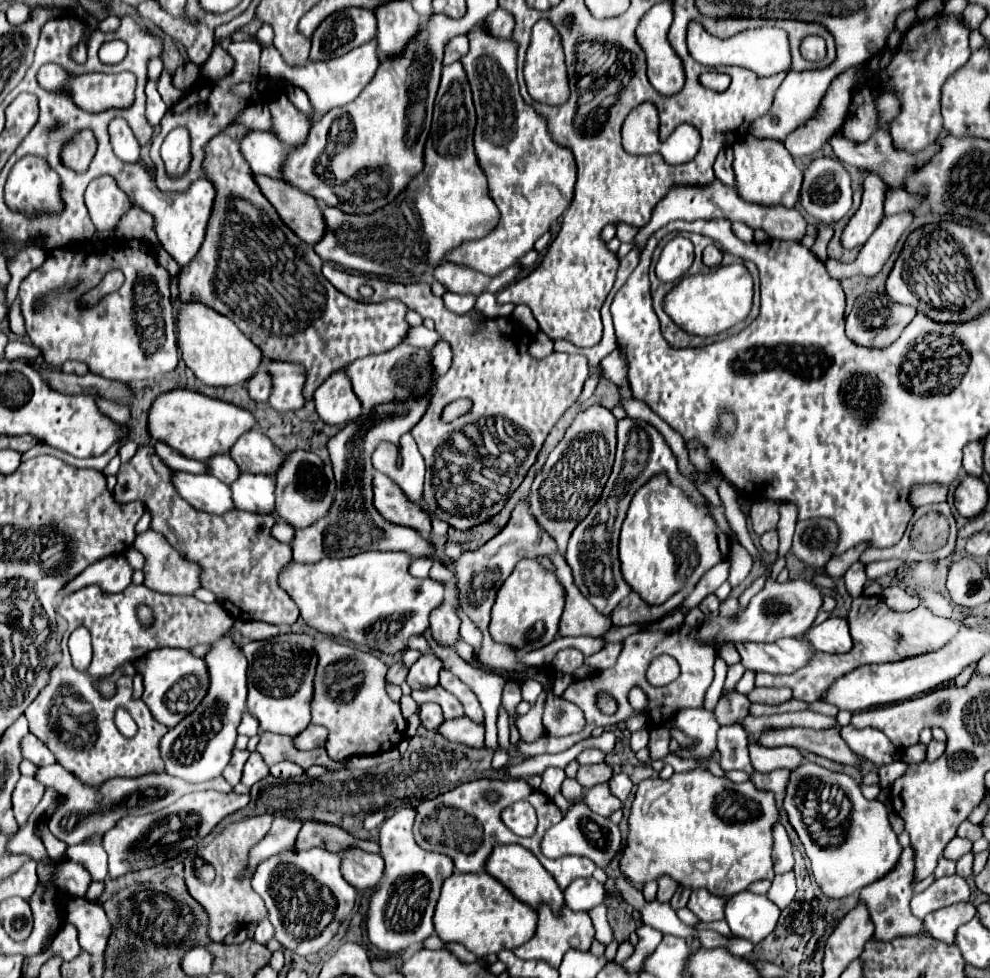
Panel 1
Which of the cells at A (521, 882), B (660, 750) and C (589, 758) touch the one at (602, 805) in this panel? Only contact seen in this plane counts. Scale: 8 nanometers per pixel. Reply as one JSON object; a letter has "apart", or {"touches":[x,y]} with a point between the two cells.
{"A":"apart","B":"apart","C":"apart"}

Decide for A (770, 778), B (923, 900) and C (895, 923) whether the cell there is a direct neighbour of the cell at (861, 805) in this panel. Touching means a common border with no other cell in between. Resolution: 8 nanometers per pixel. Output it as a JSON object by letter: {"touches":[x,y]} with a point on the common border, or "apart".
{"A":{"touches":[786,786]},"B":"apart","C":{"touches":[886,874]}}

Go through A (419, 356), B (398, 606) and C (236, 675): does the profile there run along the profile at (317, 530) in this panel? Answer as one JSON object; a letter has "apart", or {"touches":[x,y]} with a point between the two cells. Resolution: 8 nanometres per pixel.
{"A":{"touches":[398,400]},"B":{"touches":[353,555]},"C":"apart"}

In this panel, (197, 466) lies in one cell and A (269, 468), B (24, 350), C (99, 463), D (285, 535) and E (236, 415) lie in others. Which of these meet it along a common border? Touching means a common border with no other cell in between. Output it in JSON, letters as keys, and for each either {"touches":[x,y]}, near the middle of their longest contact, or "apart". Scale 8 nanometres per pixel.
{"A":"apart","B":"apart","C":"apart","D":"apart","E":{"touches":[178,452]}}

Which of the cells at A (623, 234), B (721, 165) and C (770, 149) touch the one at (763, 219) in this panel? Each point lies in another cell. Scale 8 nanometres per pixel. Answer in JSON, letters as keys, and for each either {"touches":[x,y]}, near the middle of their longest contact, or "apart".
{"A":{"touches":[634,237]},"B":{"touches":[723,183]},"C":{"touches":[760,204]}}

